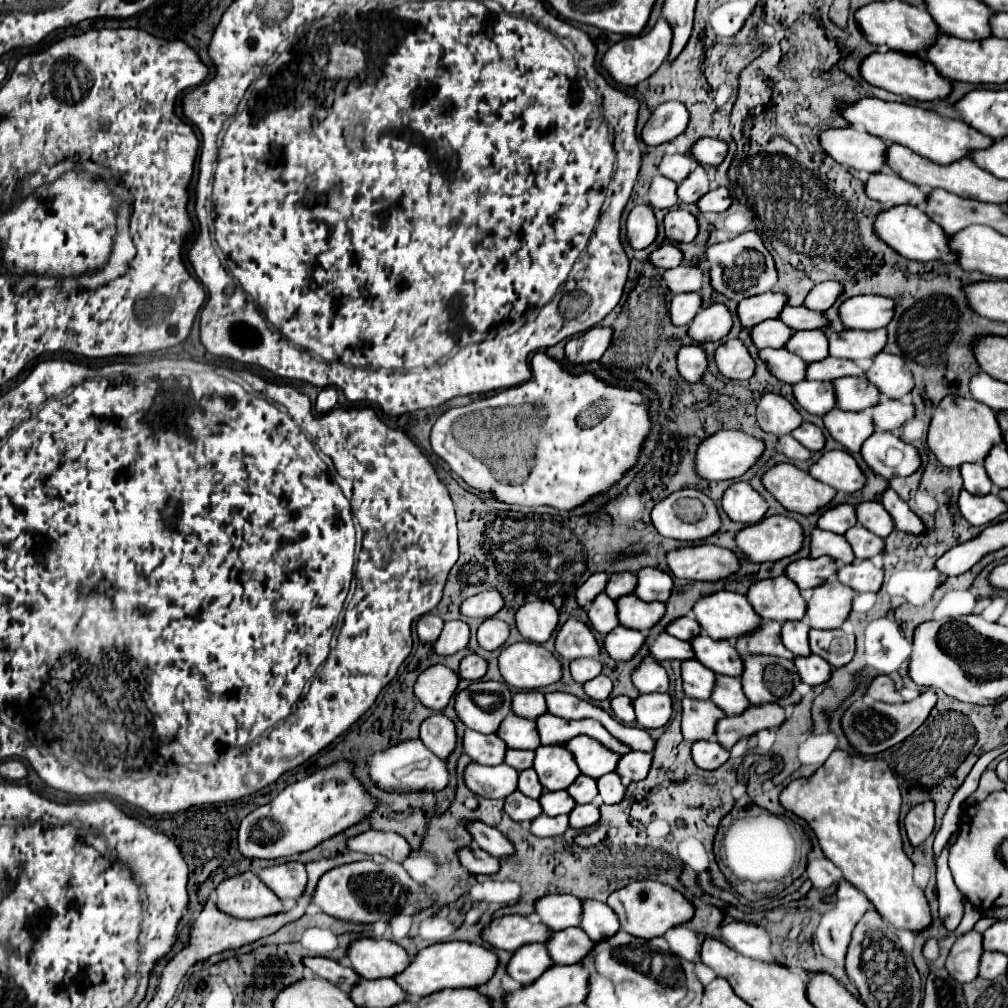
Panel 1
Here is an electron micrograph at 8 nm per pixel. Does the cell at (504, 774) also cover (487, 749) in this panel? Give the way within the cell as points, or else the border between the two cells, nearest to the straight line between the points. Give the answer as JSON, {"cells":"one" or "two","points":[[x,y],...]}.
{"cells":"two","points":[[473,762],[487,766],[501,765],[503,762],[505,762]]}

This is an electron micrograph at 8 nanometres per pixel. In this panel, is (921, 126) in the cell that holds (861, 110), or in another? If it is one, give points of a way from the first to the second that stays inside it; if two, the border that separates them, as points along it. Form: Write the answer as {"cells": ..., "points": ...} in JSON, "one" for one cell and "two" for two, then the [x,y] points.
{"cells":"one","points":[[891,117]]}

